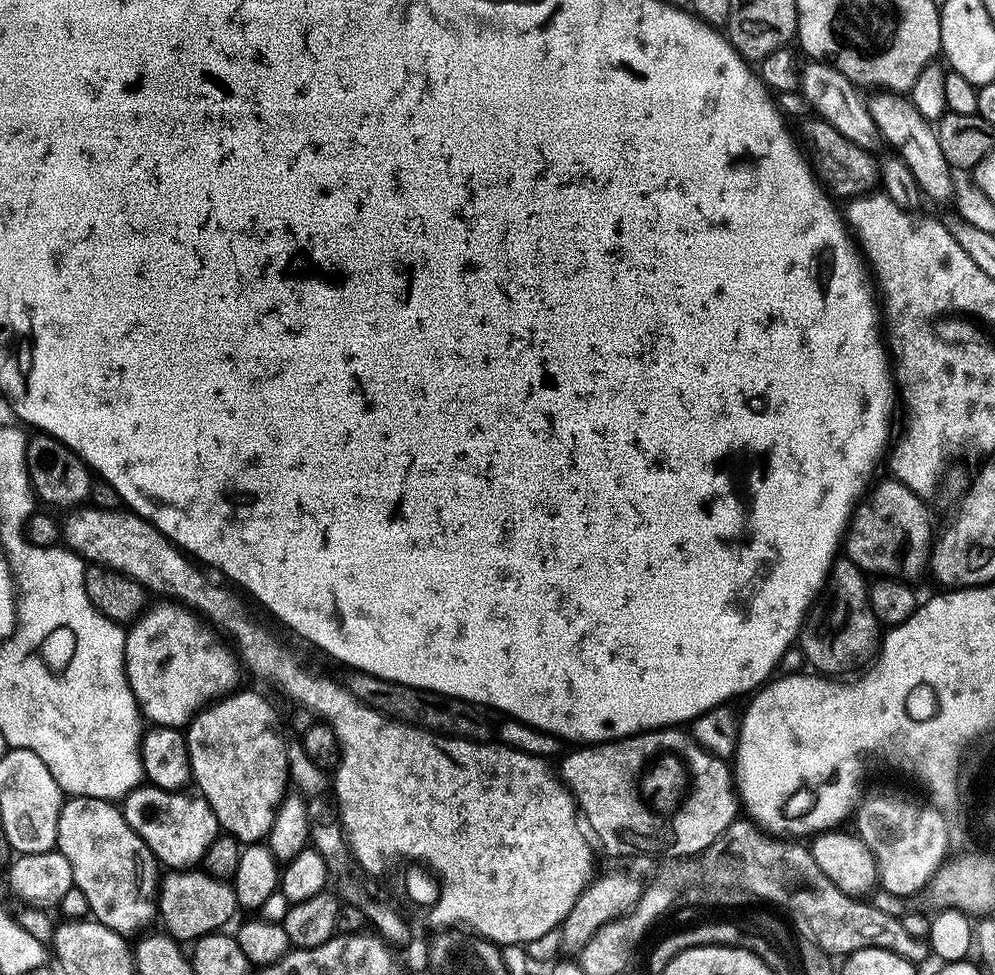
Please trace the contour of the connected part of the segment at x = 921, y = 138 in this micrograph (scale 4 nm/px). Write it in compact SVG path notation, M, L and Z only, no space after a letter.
M887 90L876 92L877 96L867 97L866 105L869 114L881 132L885 145L894 148L899 159L910 170L921 193L934 200L951 201L954 196L954 169L946 162L946 154L942 154L942 146L938 146L935 127L912 105L907 95Z

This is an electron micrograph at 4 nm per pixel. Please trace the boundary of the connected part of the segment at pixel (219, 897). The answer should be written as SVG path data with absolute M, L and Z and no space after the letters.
M172 870L160 881L158 889L158 920L164 924L163 931L173 940L188 944L203 936L223 929L224 924L238 912L236 891L227 880L219 880L203 870Z

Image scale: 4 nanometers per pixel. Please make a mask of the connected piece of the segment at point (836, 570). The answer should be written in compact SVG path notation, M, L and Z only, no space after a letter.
M840 558L833 563L832 571L828 574L828 583L812 605L798 637L798 648L804 651L805 658L816 667L813 669L817 673L827 674L832 678L839 677L839 672L855 673L859 664L867 665L877 655L882 643L882 625L871 609L869 587L869 577L852 560Z

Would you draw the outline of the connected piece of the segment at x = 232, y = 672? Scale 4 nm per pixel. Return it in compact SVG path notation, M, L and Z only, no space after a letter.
M179 602L162 603L166 604L156 604L152 609L149 607L127 629L124 673L145 721L152 720L148 722L162 728L183 729L200 709L237 691L242 664L237 653L220 641L221 633L207 619Z

